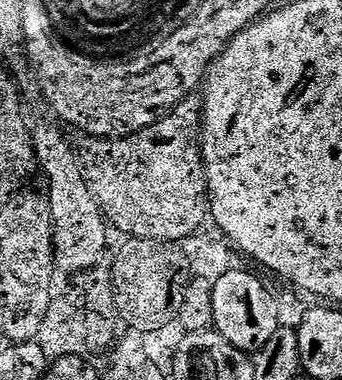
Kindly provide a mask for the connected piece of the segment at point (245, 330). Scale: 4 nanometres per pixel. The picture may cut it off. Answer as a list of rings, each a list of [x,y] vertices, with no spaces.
[[[231,268],[225,280],[212,287],[213,325],[226,341],[247,354],[256,354],[268,344],[282,326],[280,306],[263,282],[250,272]]]

